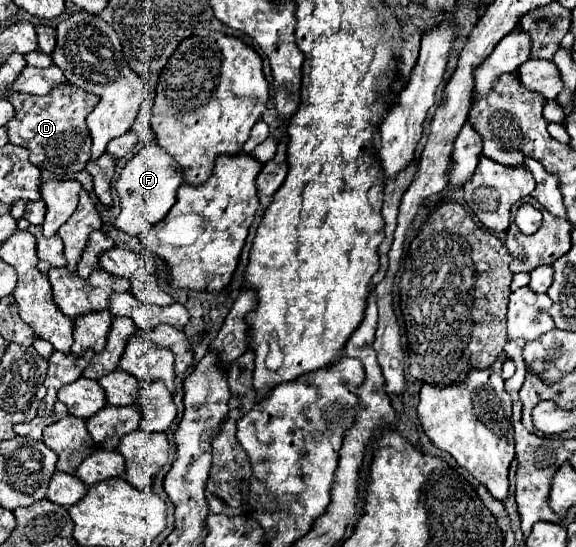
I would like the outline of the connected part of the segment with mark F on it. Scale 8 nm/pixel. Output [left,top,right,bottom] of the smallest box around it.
[114,142,184,236]

